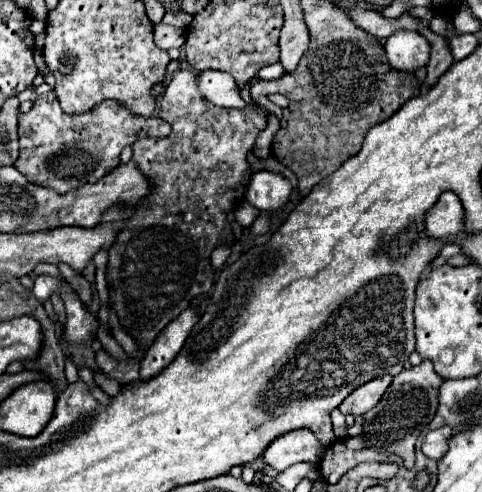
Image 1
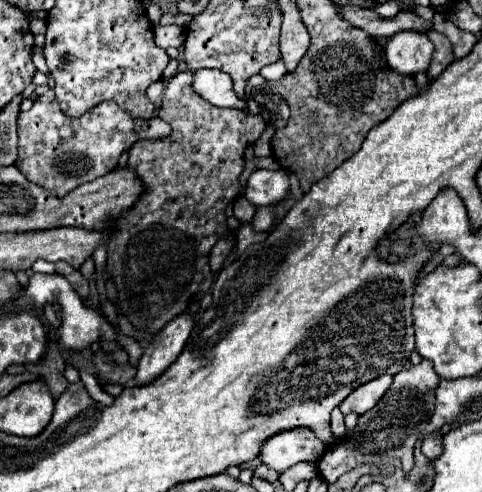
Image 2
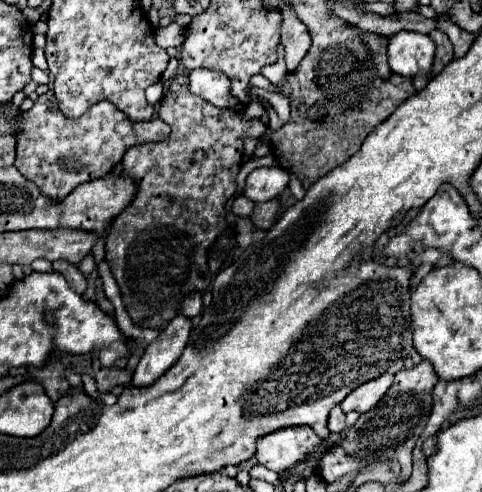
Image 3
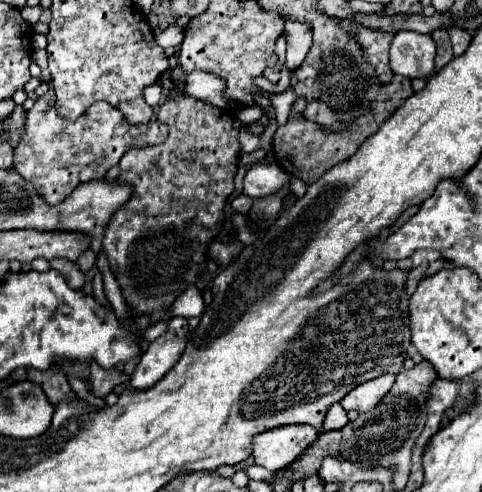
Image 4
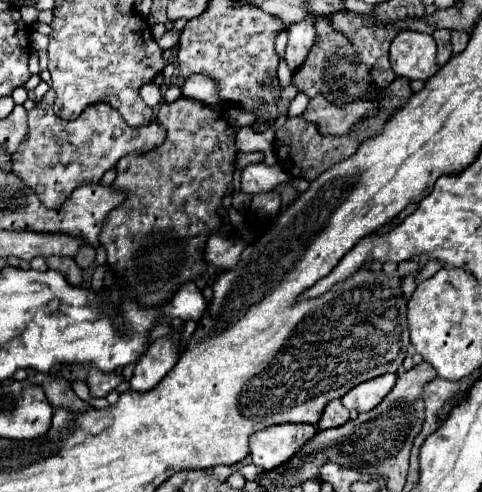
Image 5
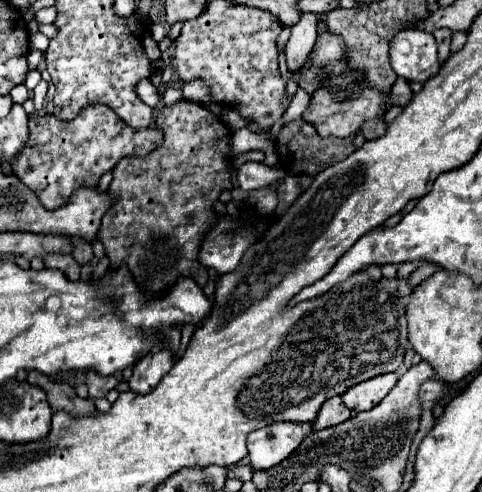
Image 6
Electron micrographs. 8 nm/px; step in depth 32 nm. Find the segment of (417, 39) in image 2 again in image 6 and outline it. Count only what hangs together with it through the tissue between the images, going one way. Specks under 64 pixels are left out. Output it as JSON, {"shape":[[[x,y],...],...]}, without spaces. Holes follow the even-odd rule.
{"shape":[[[416,28],[398,32],[390,42],[390,64],[398,76],[410,82],[426,82],[436,76],[440,62],[434,36]]]}

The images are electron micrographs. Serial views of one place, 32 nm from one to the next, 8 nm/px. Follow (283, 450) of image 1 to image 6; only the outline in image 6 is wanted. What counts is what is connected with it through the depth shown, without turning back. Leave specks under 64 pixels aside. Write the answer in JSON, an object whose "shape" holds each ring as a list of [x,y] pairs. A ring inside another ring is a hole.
{"shape":[[[278,422],[248,434],[248,456],[256,470],[268,470],[286,460],[312,432],[310,424]]]}

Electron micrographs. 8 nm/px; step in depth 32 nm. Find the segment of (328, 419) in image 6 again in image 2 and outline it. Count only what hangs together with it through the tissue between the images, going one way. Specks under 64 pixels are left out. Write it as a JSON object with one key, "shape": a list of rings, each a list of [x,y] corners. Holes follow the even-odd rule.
{"shape":[[[334,408],[334,410],[332,410],[332,432],[334,432],[334,436],[338,436],[338,438],[342,438],[342,436],[346,434],[344,416],[342,416],[340,408]]]}

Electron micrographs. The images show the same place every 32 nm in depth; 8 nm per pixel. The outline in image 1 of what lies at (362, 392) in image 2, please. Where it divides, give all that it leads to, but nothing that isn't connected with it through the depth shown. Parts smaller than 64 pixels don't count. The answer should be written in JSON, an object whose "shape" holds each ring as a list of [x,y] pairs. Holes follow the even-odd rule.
{"shape":[[[384,374],[384,376],[378,376],[376,380],[370,380],[370,382],[364,384],[364,386],[356,388],[356,390],[338,406],[340,412],[342,412],[342,414],[354,414],[354,416],[366,414],[368,410],[372,410],[372,408],[380,402],[380,398],[382,398],[382,394],[386,392],[386,388],[390,386],[390,382],[392,382],[392,376]]]}

